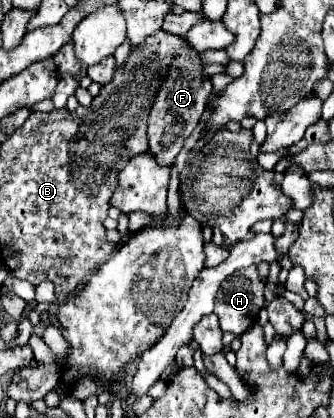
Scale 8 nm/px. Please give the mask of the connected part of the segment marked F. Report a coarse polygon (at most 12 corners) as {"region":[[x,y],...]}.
{"region":[[178,51],[148,119],[148,153],[176,161],[212,93],[202,55]]}

